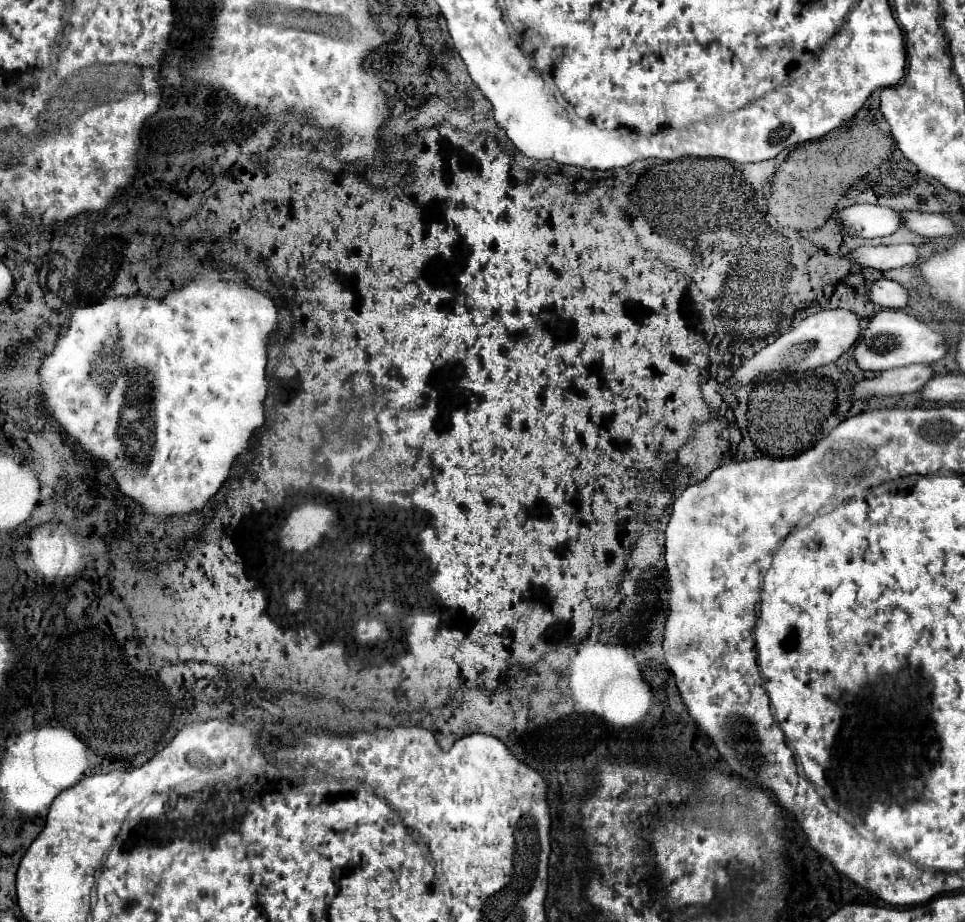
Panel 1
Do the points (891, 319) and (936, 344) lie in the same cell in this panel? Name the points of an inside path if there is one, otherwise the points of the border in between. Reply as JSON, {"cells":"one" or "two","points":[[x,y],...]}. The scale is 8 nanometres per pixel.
{"cells":"one","points":[[914,331]]}

